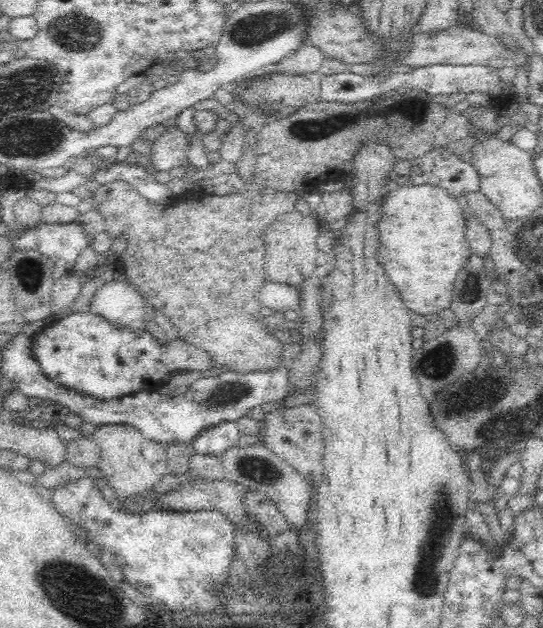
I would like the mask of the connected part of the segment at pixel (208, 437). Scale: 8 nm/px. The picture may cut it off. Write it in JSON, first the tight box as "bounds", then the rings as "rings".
{"bounds":[193,422,242,458],"rings":[[[224,422],[214,428],[202,430],[202,434],[194,440],[193,448],[196,453],[220,458],[228,448],[238,446],[242,435],[238,432],[237,422]]]}

